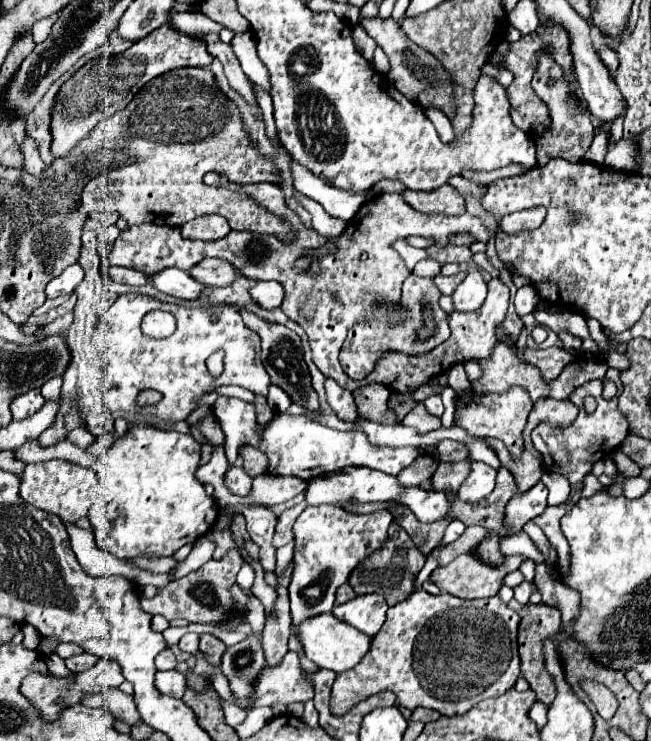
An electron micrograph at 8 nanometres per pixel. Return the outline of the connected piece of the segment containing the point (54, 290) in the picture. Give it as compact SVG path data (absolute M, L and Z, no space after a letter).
M79 263L67 267L59 277L55 277L49 285L47 285L47 297L55 299L63 293L73 293L75 287L83 281L83 269L79 267Z

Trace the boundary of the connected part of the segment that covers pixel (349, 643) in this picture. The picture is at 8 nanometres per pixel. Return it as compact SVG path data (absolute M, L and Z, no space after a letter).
M321 613L319 617L309 617L307 621L301 621L301 625L297 625L297 637L303 645L305 655L317 665L317 667L325 667L331 669L335 673L343 673L349 671L351 667L355 667L361 657L369 651L369 643L371 637L367 637L365 633L357 631L355 627L335 619L331 613Z

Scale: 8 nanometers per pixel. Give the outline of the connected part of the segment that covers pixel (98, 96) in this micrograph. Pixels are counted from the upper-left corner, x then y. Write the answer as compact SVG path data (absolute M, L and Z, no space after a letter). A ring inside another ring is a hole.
M169 23L161 25L159 29L151 31L151 35L133 43L125 53L105 55L89 61L59 91L51 121L53 155L59 157L63 153L69 153L83 137L91 133L91 129L95 129L95 125L99 125L99 121L125 109L127 103L135 97L135 93L153 77L159 77L179 67L207 67L211 65L211 61L213 57L207 53L203 41L171 29Z

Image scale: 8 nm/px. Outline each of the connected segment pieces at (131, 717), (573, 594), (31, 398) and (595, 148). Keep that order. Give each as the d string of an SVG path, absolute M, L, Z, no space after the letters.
M103 689L101 695L105 697L107 709L111 709L115 719L123 719L129 725L135 725L139 721L139 713L135 709L135 703L133 703L131 695L121 693L119 689Z
M535 563L535 589L541 593L543 603L557 607L563 613L563 627L571 629L571 619L579 613L579 593L563 585L561 577L555 575L545 563Z
M31 389L19 397L15 397L15 401L11 401L11 413L13 413L13 419L15 421L21 421L29 415L33 415L35 411L39 411L43 407L45 399L43 395L39 393L39 389Z
M599 123L595 125L595 137L591 147L585 153L585 161L595 161L597 165L603 163L605 155L609 151L609 131L607 129L599 129Z

